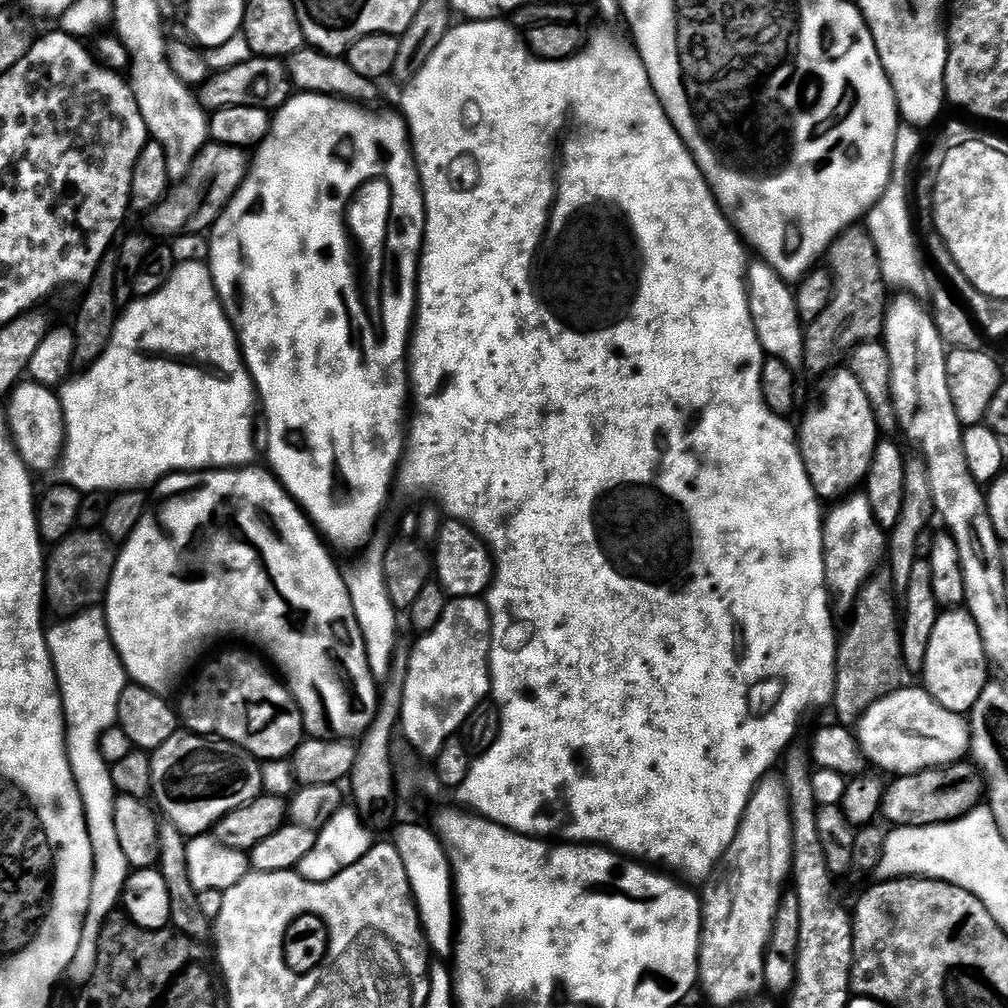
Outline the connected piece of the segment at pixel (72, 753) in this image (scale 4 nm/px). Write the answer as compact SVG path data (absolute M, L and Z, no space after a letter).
M89 610L73 616L67 622L60 622L57 628L49 627L48 652L52 656L52 665L56 671L56 680L60 684L60 697L64 703L64 727L68 733L68 761L70 770L76 779L78 794L82 794L82 806L86 814L86 826L90 834L90 846L94 850L94 878L90 890L90 906L84 919L82 938L78 942L78 954L74 954L74 962L70 962L66 973L66 980L77 986L83 986L94 974L98 960L98 948L100 944L100 929L113 915L112 910L121 903L124 894L124 883L130 875L130 867L126 855L122 852L121 843L118 842L118 833L115 829L115 806L118 793L112 781L111 767L105 762L100 753L100 735L107 728L116 724L118 714L118 698L122 690L128 687L130 677L124 664L120 660L118 650L112 641L112 635L108 629L108 618L103 611Z

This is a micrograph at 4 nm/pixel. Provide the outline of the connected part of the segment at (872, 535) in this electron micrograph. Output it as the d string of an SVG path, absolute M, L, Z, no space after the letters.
M849 495L841 499L833 508L836 509L830 514L827 513L824 522L826 582L831 599L848 610L855 605L856 596L872 579L885 559L886 532L874 518L874 510L870 510L867 495Z

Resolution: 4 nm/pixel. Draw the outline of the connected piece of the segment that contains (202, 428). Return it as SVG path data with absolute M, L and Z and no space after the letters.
M203 259L188 260L185 264L177 263L173 267L170 278L162 290L149 296L133 299L119 313L116 328L112 332L106 350L87 369L85 376L77 375L69 379L59 389L60 405L64 411L64 428L68 439L62 457L63 483L82 494L119 494L148 490L160 483L165 476L178 472L199 472L201 470L240 470L251 465L256 456L256 416L258 420L258 397L252 376L244 365L244 354L240 351L240 342L232 329L232 322L224 313L220 295L216 292L212 269Z

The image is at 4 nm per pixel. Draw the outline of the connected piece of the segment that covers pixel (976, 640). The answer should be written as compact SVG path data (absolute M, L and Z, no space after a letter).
M963 607L941 611L931 621L930 628L932 633L924 648L923 687L946 710L971 713L972 707L990 684L990 665L982 646L982 634L978 634L974 618Z

